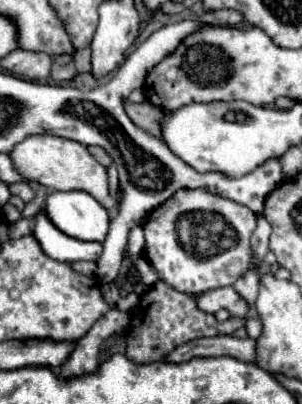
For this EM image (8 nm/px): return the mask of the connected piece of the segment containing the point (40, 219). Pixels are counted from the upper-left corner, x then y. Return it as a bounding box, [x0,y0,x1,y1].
[33,209,103,263]

